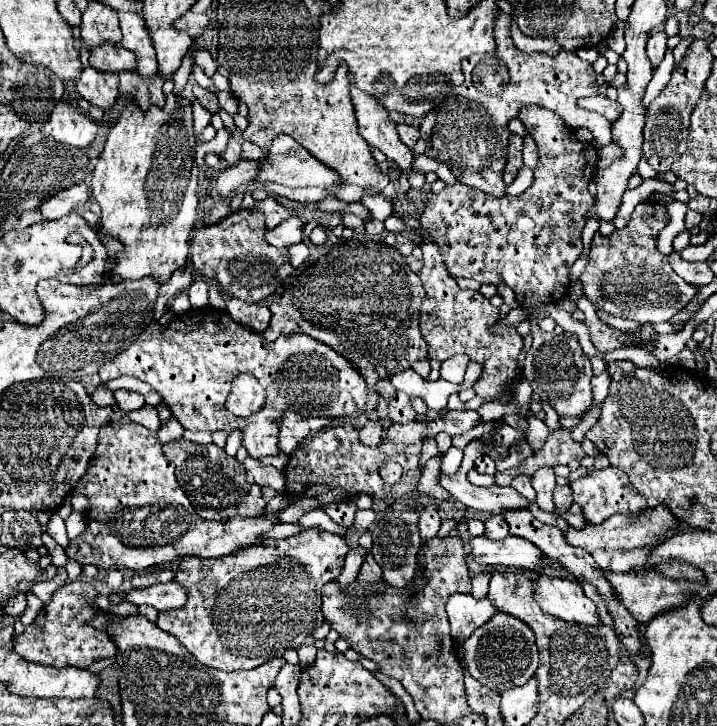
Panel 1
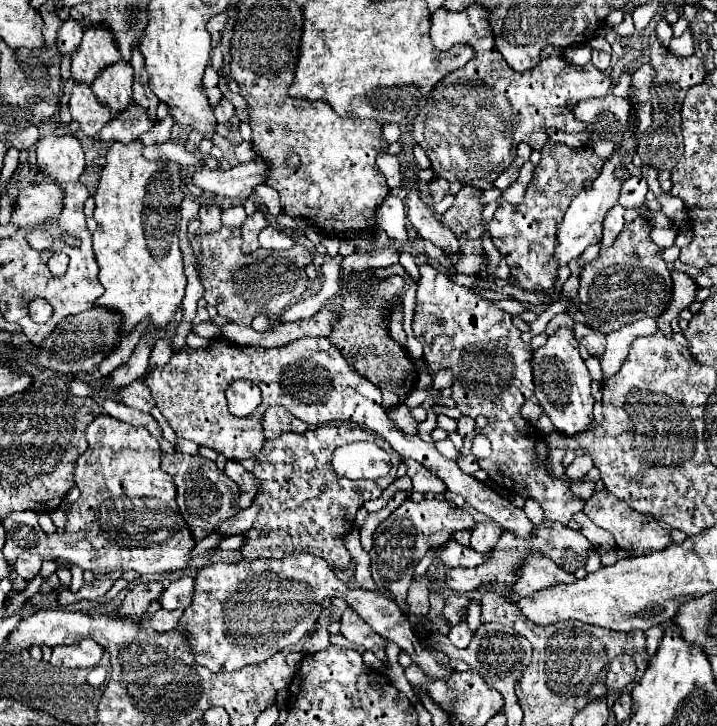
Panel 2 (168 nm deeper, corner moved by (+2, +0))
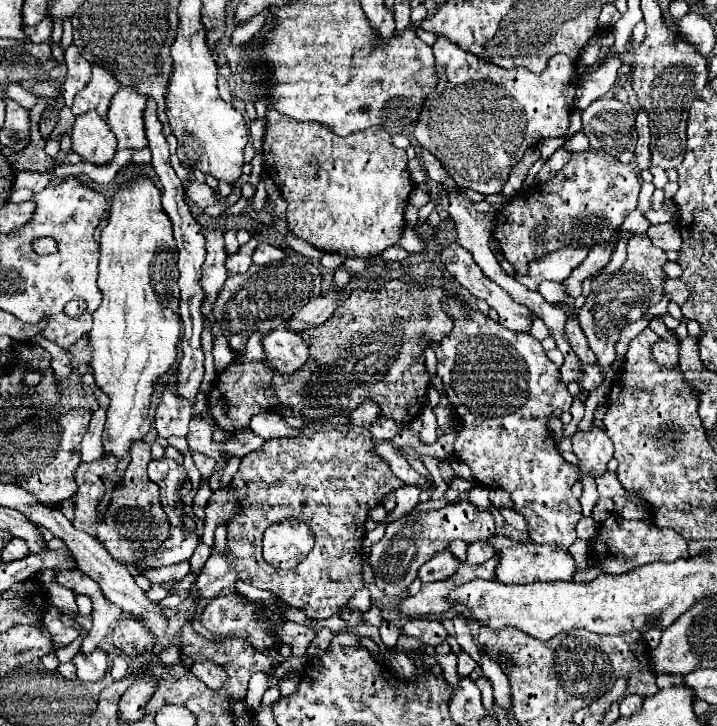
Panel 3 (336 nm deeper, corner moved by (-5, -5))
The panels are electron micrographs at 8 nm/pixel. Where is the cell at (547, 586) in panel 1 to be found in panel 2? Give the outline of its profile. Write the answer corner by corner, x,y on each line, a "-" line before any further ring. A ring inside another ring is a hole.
543,553
529,555
517,569
519,579
515,581
513,589
521,593
523,597
529,597
529,593
535,593
537,589
545,589
545,585
557,585
557,583
573,583
575,575
563,571
555,561
551,561

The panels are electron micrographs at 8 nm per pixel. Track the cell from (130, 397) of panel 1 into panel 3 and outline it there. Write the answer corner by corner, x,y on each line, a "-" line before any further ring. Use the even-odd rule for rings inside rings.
164,388
154,416
154,426
158,434
162,438
186,436
190,418
200,415
206,408
206,404
207,397
204,393
198,393
195,402
184,402
184,400
178,400
168,388

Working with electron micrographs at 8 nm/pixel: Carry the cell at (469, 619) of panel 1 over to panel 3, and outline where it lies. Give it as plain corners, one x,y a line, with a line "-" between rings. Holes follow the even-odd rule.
460,652
458,654
458,674
460,676
468,676
474,668
476,668
476,660
470,658
466,652

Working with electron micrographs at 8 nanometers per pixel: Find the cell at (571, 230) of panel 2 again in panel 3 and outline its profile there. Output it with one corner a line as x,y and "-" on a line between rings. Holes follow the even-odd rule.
564,246
548,256
532,260
528,274
526,276
516,274
516,280
520,284
524,284
528,290
538,290
538,286
544,280
564,282
564,278
568,278
568,274
572,274
572,270
576,266
580,266
580,262
588,256
588,252
590,252
590,248

